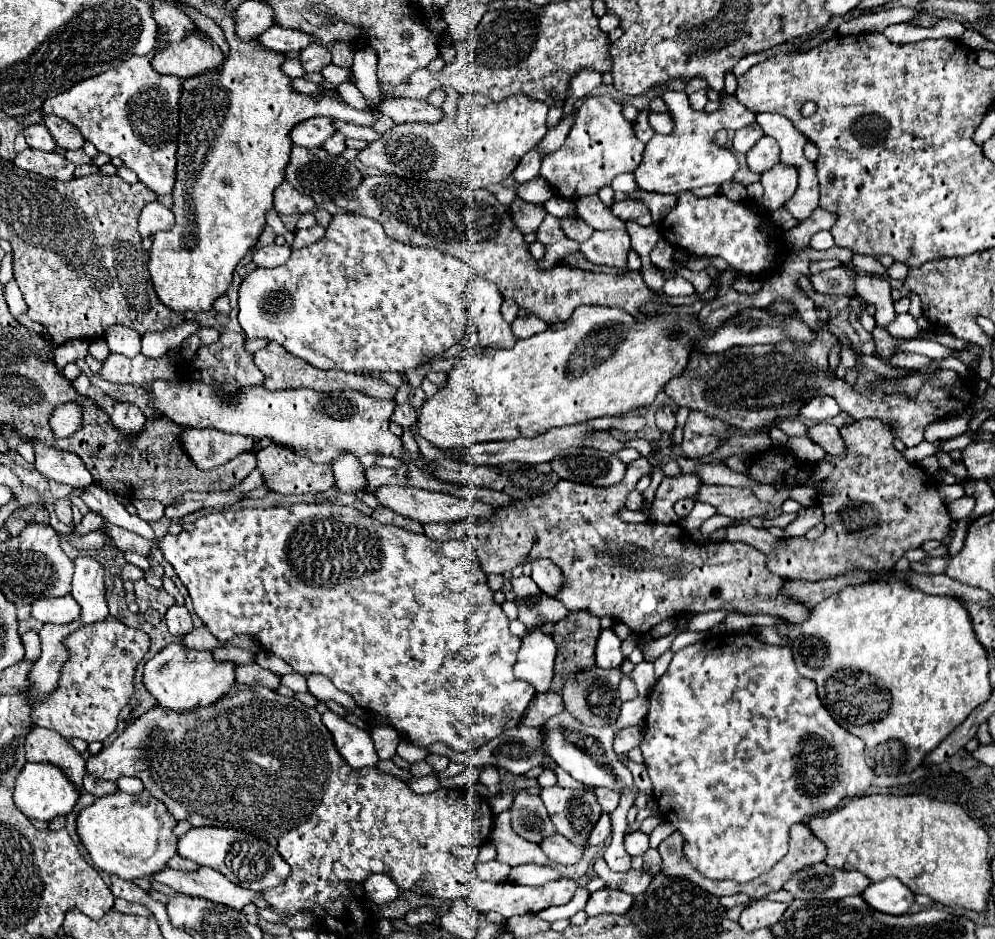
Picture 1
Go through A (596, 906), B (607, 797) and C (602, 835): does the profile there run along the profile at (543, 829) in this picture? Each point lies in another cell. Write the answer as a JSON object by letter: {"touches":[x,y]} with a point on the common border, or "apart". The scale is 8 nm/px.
{"A":"apart","B":"apart","C":"apart"}

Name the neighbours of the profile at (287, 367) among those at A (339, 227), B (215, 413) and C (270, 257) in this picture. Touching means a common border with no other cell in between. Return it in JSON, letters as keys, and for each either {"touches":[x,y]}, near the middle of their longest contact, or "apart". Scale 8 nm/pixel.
{"A":{"touches":[309,362]},"B":{"touches":[328,391]},"C":"apart"}

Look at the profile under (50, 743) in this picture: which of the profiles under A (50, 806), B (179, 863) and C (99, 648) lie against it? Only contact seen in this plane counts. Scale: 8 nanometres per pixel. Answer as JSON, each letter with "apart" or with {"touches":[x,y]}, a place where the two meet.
{"A":{"touches":[59,767]},"B":"apart","C":{"touches":[52,730]}}

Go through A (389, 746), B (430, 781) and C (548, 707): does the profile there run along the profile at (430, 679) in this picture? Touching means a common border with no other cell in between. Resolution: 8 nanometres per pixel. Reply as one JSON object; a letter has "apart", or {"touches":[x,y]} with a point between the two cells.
{"A":{"touches":[396,731]},"B":"apart","C":{"touches":[526,707]}}

